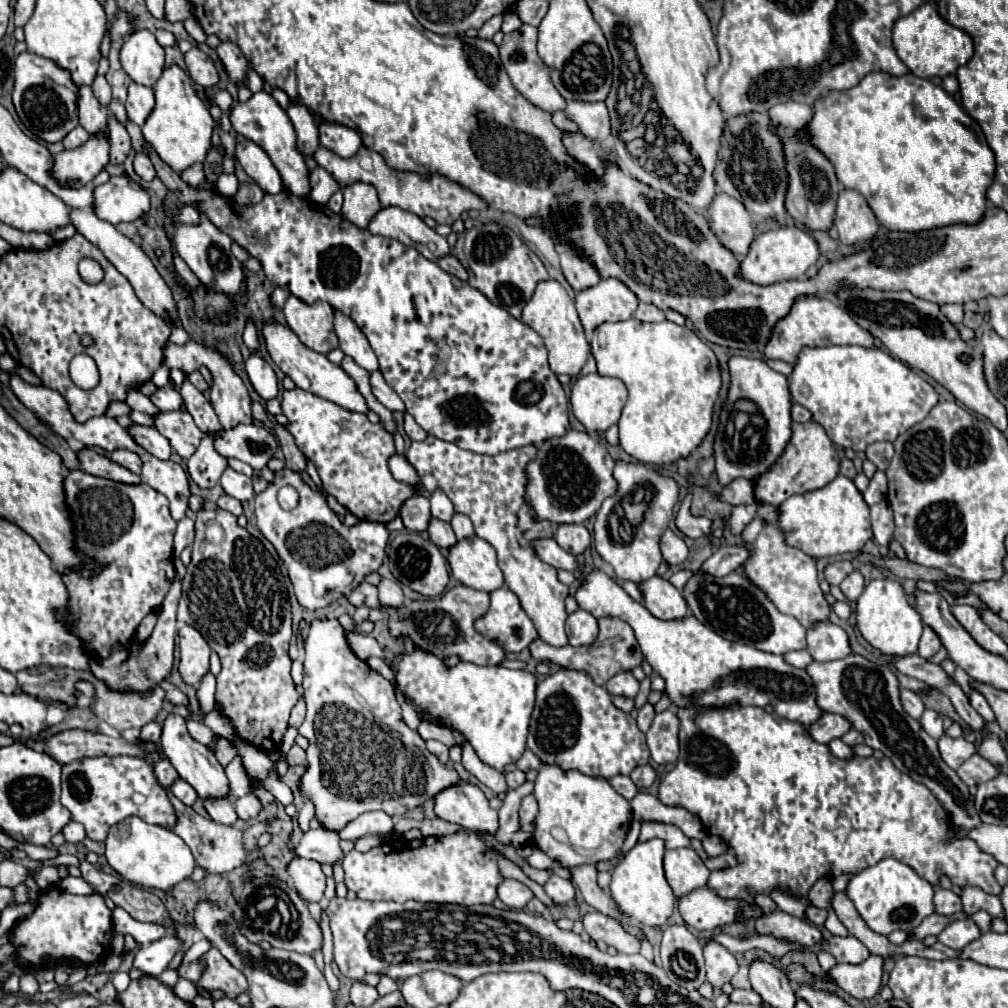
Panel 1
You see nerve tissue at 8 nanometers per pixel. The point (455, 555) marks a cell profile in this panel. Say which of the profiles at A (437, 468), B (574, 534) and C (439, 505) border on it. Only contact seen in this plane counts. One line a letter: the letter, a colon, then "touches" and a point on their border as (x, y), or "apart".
A: touches (496, 555)
B: apart
C: apart

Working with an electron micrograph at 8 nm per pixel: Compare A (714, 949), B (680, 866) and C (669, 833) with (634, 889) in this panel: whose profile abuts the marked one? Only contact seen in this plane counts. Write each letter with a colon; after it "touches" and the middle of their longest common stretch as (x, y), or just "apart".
A: apart
B: touches (666, 878)
C: touches (655, 837)

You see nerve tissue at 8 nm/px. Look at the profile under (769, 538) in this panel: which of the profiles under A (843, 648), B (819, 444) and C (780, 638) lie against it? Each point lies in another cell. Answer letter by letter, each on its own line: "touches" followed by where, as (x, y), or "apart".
A: touches (816, 624)
B: touches (768, 503)
C: touches (771, 601)

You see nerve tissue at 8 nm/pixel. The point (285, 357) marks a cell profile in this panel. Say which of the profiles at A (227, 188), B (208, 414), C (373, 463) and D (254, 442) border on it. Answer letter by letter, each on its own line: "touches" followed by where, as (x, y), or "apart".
A: apart
B: apart
C: touches (330, 400)
D: apart

